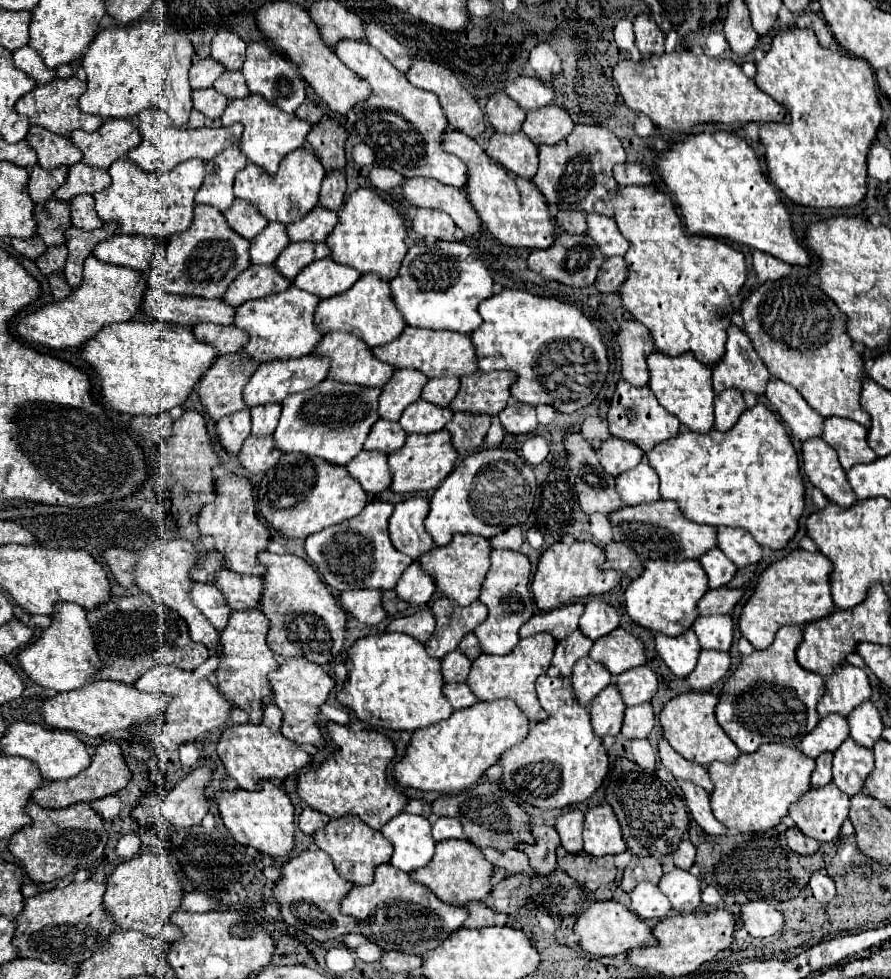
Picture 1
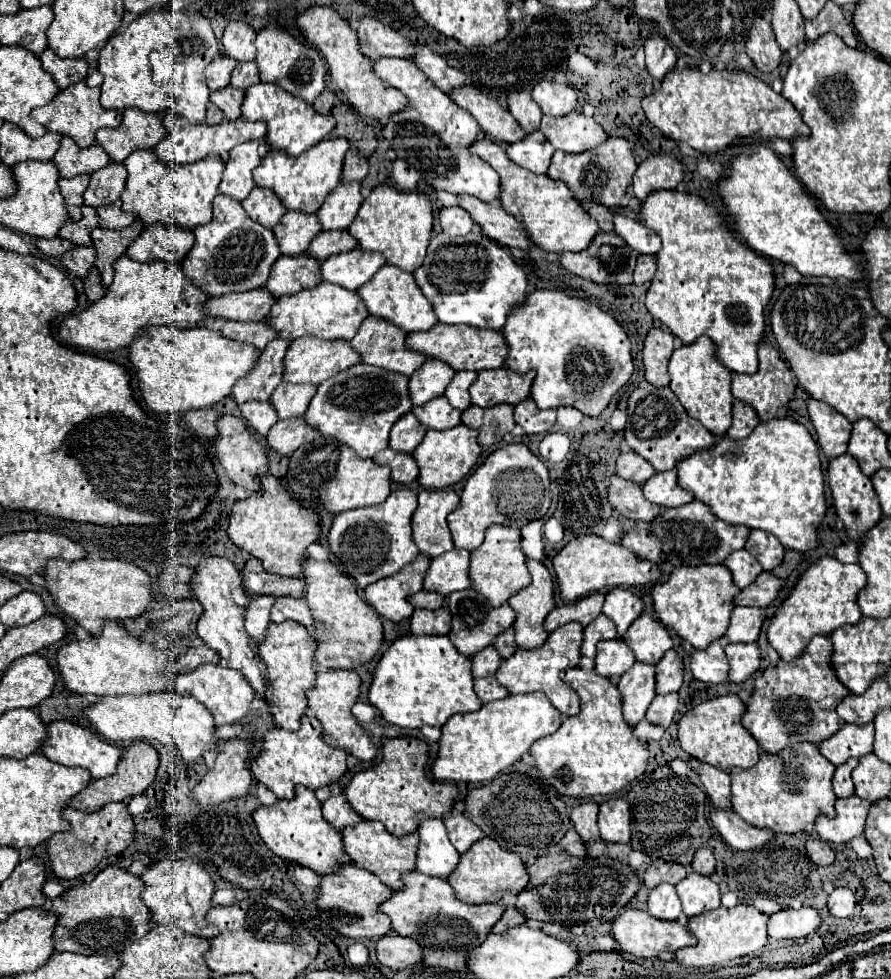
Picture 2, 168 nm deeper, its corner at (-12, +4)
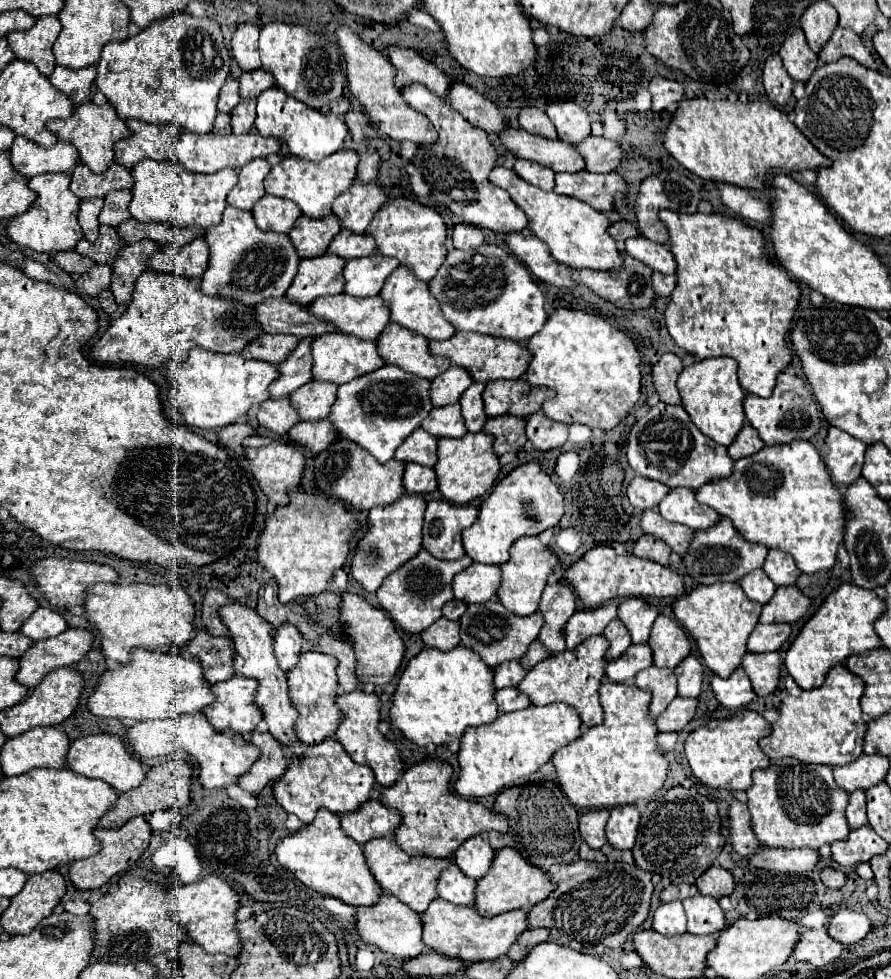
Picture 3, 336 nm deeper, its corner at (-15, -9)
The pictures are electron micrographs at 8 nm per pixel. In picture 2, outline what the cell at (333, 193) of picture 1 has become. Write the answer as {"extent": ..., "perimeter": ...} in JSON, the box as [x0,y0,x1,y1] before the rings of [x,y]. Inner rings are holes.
{"extent":[341,149,369,183],"perimeter":[[[351,149],[345,155],[345,163],[343,163],[343,175],[341,181],[343,183],[351,183],[351,181],[361,181],[367,175],[369,167],[367,167],[367,159],[353,153]]]}

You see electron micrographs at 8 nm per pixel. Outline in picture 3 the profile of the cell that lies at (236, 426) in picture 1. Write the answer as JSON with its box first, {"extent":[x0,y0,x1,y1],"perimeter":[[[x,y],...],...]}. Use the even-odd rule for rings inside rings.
{"extent":[258,396,300,436],"perimeter":[[[284,396],[284,398],[270,398],[262,402],[258,410],[258,422],[260,426],[272,430],[274,434],[284,436],[296,422],[300,422],[300,418],[294,406],[290,404],[290,398]]]}

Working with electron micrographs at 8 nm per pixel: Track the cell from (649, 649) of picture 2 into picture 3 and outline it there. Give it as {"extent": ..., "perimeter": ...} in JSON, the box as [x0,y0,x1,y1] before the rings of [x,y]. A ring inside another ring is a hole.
{"extent":[648,614,692,668],"perimeter":[[[664,614],[656,618],[648,644],[654,652],[654,666],[658,668],[676,668],[692,650],[686,630]]]}

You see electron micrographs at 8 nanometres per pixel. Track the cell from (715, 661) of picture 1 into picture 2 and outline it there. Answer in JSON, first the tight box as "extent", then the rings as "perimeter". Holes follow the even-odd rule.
{"extent":[725,643,759,683],"perimeter":[[[729,643],[725,645],[725,655],[729,661],[729,681],[743,683],[759,669],[759,647],[757,643]]]}

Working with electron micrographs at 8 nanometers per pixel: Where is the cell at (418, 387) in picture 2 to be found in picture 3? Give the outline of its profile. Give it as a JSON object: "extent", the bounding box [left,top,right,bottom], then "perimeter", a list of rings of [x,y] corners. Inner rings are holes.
{"extent":[430,366,472,406],"perimeter":[[[452,366],[444,374],[436,376],[432,380],[430,396],[434,406],[446,406],[446,404],[456,404],[462,396],[462,392],[472,384],[472,376],[462,366]]]}

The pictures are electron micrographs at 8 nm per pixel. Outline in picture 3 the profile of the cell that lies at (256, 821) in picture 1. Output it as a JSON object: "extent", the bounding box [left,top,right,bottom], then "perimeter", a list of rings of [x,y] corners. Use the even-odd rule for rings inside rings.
{"extent":[276,810,382,906],"perimeter":[[[320,810],[316,820],[278,842],[276,846],[278,862],[290,870],[302,884],[316,890],[322,896],[338,898],[350,906],[374,906],[380,898],[382,888],[374,882],[364,858],[364,846],[348,838],[340,826],[340,816]]]}

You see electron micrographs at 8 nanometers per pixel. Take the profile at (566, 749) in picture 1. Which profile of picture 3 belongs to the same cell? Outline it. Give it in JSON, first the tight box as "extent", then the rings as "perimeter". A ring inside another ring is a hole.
{"extent":[552,684,668,808],"perimeter":[[[602,684],[600,702],[604,708],[604,722],[586,730],[578,740],[560,748],[552,764],[556,766],[560,786],[568,800],[578,808],[612,808],[618,804],[636,804],[640,800],[650,800],[666,782],[668,762],[664,752],[658,748],[656,736],[658,728],[654,718],[648,714],[652,694],[650,690],[640,690],[636,684]]]}

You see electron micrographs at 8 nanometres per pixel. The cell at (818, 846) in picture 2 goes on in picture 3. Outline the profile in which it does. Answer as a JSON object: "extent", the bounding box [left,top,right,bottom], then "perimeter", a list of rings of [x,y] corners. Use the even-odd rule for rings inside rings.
{"extent":[820,866,846,888],"perimeter":[[[828,866],[828,868],[824,868],[822,872],[820,872],[820,878],[822,878],[822,882],[828,886],[828,888],[842,888],[844,884],[846,884],[846,874],[842,872],[842,870],[836,870],[836,868],[832,868],[832,866]]]}

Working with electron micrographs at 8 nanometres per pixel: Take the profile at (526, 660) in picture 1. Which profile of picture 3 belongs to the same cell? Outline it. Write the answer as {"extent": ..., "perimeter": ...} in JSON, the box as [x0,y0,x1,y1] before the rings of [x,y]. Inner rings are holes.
{"extent":[520,636,608,728],"perimeter":[[[592,636],[584,640],[574,650],[564,650],[556,656],[550,656],[548,660],[536,664],[520,682],[520,692],[530,696],[530,700],[536,706],[546,706],[554,702],[564,702],[578,710],[582,724],[586,728],[598,726],[604,720],[604,710],[600,706],[600,694],[598,688],[604,678],[606,668],[606,652],[608,652],[608,640],[604,636]]]}

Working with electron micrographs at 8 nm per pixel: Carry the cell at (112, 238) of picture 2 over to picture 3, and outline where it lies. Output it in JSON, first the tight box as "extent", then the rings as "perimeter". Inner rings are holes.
{"extent":[110,240,160,304],"perimeter":[[[140,240],[136,244],[128,244],[112,264],[114,276],[110,290],[114,292],[114,298],[118,304],[128,304],[132,300],[132,290],[136,284],[136,278],[148,270],[148,260],[152,254],[156,254],[160,246],[150,240]]]}

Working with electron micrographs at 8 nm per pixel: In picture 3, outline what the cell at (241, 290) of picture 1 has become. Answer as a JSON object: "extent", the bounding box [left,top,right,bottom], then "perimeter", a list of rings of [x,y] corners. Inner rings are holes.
{"extent":[286,252,344,306],"perimeter":[[[330,252],[302,260],[294,282],[286,292],[288,300],[306,306],[312,304],[318,296],[340,294],[344,290],[344,264],[344,258]]]}

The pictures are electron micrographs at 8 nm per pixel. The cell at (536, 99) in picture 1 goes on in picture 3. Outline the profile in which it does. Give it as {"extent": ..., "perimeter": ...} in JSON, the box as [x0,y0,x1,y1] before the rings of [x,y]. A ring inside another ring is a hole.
{"extent":[546,102,590,144],"perimeter":[[[554,102],[546,108],[546,114],[558,130],[558,138],[568,144],[580,144],[590,136],[588,114],[574,102]]]}

